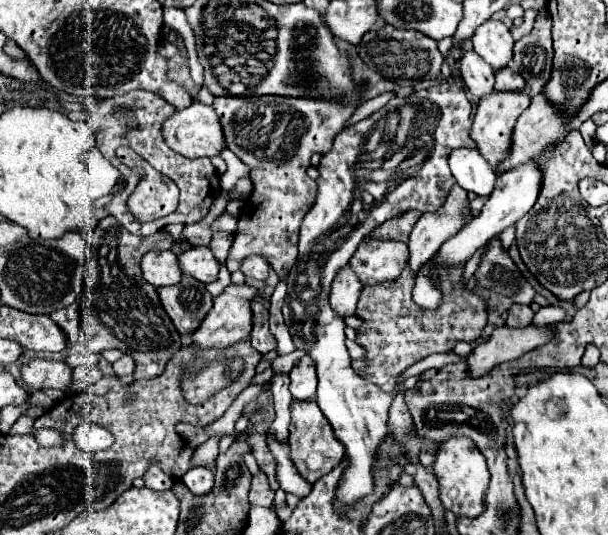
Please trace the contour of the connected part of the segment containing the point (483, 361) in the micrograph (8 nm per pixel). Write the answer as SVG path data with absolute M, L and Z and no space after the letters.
M503 325L493 331L489 341L477 345L471 351L471 355L467 357L469 373L473 377L479 377L489 373L493 365L519 359L521 355L547 343L551 339L549 333L551 331L547 327L537 329L533 325L527 325L525 329L509 329L507 325Z

